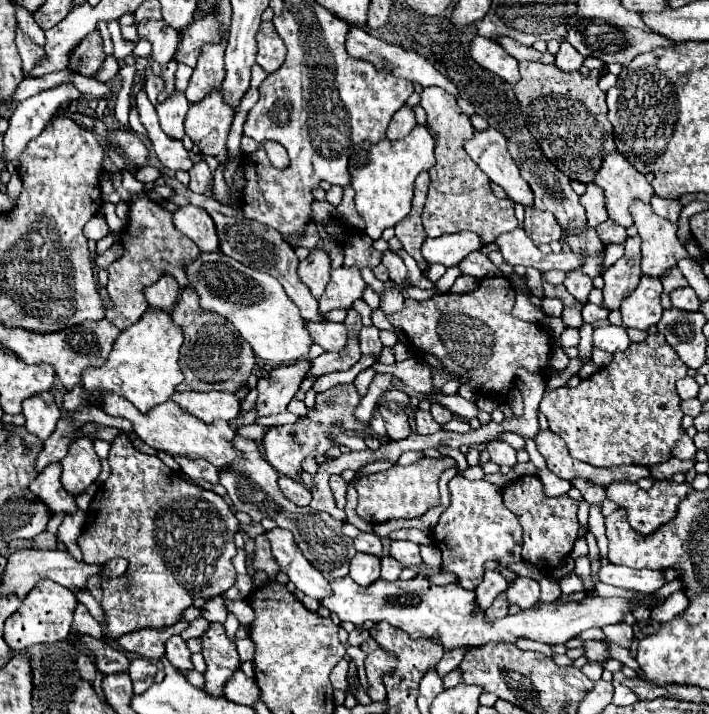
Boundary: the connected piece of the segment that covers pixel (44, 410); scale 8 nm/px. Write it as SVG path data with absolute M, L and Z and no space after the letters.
M50 393L38 395L38 397L28 397L24 401L24 417L26 417L26 431L34 433L40 441L46 441L60 419L60 409Z

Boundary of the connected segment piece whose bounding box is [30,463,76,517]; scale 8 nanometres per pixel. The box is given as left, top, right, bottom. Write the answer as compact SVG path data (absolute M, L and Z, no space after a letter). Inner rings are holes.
M60 463L48 465L32 483L30 483L30 491L48 507L50 515L56 517L60 513L72 515L76 511L76 501L72 497L68 497L68 493L62 489L60 483Z

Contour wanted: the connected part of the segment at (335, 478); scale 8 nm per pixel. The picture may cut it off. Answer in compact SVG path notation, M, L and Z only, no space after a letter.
M332 475L330 477L330 489L334 493L334 499L336 499L336 505L340 509L344 509L346 505L346 489L348 489L348 483L340 477L340 475Z

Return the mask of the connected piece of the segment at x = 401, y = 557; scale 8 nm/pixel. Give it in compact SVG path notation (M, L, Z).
M392 541L390 545L390 555L394 559L398 559L398 563L402 567L412 567L412 569L420 569L424 565L422 557L420 557L420 549L416 543L410 541Z

